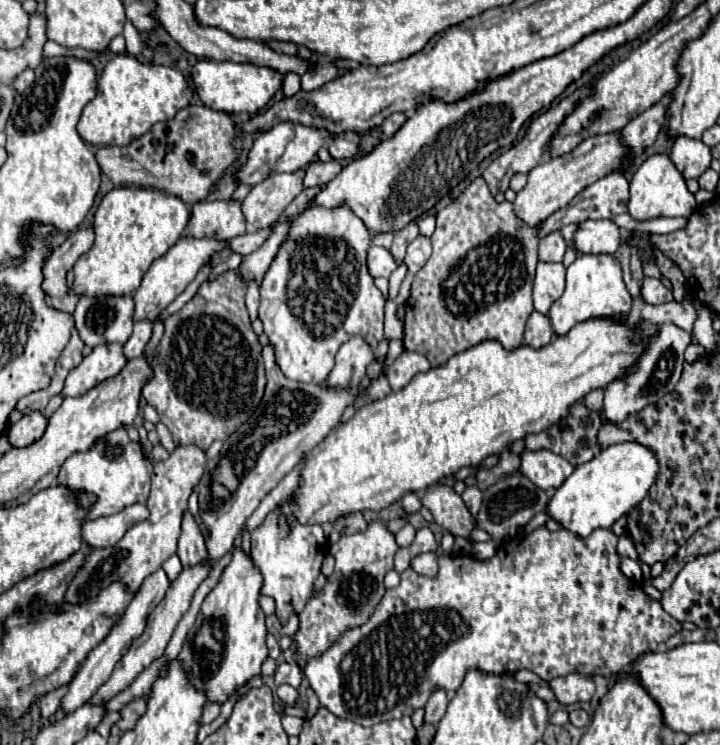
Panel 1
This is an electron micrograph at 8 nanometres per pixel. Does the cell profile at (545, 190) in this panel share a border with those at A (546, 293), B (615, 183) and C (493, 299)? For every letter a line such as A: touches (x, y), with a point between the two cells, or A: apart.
A: apart
B: touches (574, 196)
C: touches (520, 218)

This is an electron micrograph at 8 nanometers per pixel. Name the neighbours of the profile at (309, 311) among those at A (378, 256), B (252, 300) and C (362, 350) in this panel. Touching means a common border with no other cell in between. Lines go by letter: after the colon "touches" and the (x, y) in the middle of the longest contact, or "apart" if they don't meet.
A: touches (366, 262)
B: touches (259, 299)
C: touches (341, 345)

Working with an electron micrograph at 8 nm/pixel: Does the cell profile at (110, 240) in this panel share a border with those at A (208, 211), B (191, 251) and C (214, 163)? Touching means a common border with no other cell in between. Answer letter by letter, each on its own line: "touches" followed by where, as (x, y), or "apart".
A: touches (189, 219)
B: touches (154, 260)
C: touches (155, 189)

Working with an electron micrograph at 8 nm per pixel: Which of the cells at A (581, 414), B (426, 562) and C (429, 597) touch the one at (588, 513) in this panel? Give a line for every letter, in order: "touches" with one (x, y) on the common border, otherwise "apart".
A: touches (584, 462)
B: apart
C: touches (581, 537)

